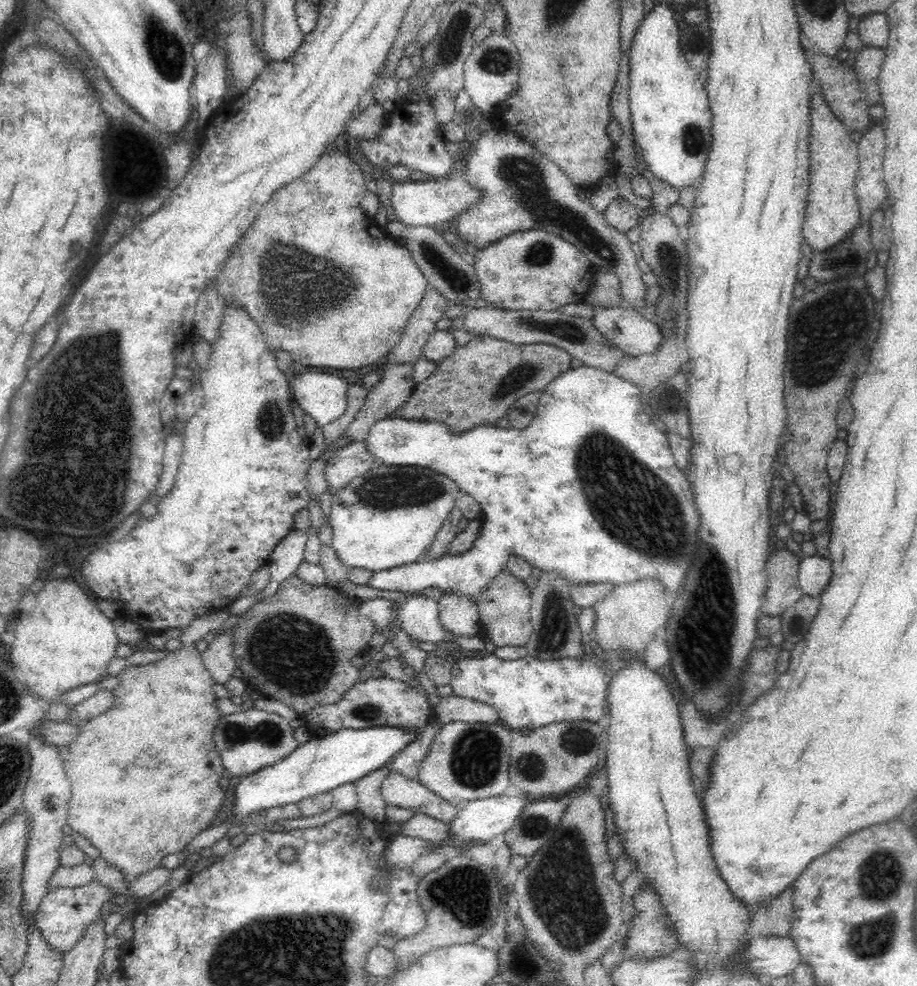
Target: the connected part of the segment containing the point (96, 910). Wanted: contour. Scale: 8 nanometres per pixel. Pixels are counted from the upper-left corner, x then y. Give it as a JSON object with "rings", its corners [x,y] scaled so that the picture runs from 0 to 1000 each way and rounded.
{"rings":[[[103,892],[97,898],[85,901],[64,901],[52,906],[46,913],[41,924],[36,929],[39,944],[48,950],[48,956],[55,965],[65,967],[68,972],[81,961],[81,958],[93,948],[93,943],[108,930],[111,919],[124,911],[118,900]]]}

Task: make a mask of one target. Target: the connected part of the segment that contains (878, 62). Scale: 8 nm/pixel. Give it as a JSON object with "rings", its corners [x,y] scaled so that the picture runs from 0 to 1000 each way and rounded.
{"rings":[[[939,47],[932,57],[929,70],[948,108],[961,105],[957,80],[964,60],[965,50],[947,47]]]}

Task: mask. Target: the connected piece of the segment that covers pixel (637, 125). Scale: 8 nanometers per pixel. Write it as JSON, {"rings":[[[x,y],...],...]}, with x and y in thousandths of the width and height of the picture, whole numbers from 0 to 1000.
{"rings":[[[715,3],[690,37],[686,48],[686,113],[690,140],[700,150],[704,171],[740,195],[766,185],[776,146],[778,116],[770,84],[746,59],[733,16],[727,4]]]}

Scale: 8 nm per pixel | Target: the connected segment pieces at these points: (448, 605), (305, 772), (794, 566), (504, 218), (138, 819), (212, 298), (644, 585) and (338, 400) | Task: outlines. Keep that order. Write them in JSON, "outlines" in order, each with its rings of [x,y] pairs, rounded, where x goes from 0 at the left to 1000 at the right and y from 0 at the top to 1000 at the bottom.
{"outlines":[[[[484,601],[477,612],[480,634],[482,634],[482,638],[484,638],[486,642],[493,644],[493,649],[501,648],[502,646],[517,645],[525,639],[519,612],[510,610],[508,605],[499,605],[499,603],[495,603],[495,601]]],[[[432,737],[371,739],[354,747],[339,748],[317,766],[311,767],[310,771],[257,792],[254,818],[246,832],[253,837],[252,845],[262,842],[260,836],[264,836],[274,826],[325,815],[332,809],[360,804],[369,797],[387,795],[401,785],[418,779],[425,769],[438,762],[449,751],[451,743]]],[[[859,557],[840,561],[835,570],[835,602],[829,617],[831,623],[838,624],[838,626],[851,626],[859,616],[863,616],[876,605],[877,602],[872,593],[870,593],[870,587],[868,587],[872,569]]],[[[545,130],[532,131],[526,134],[519,141],[519,150],[513,155],[513,161],[506,170],[508,184],[513,186],[515,192],[523,196],[519,207],[508,211],[499,219],[497,238],[502,240],[507,248],[515,248],[519,254],[530,252],[532,248],[544,244],[551,239],[563,237],[564,235],[593,234],[606,238],[622,248],[626,248],[639,263],[647,269],[660,270],[675,283],[678,289],[678,303],[683,305],[679,310],[687,310],[696,313],[702,312],[704,306],[702,288],[698,285],[699,275],[694,269],[694,259],[687,253],[689,244],[684,237],[674,235],[656,216],[652,216],[643,204],[635,204],[630,198],[624,184],[615,178],[609,167],[600,164],[595,157],[585,155],[574,141],[567,141],[558,135],[545,133]]],[[[242,619],[215,627],[206,633],[205,639],[198,642],[196,646],[198,655],[196,658],[185,660],[180,668],[169,673],[147,675],[134,680],[129,686],[131,694],[123,700],[125,710],[123,714],[125,715],[109,726],[100,727],[95,731],[91,730],[85,736],[88,741],[83,751],[71,758],[63,759],[74,794],[79,799],[79,811],[76,811],[73,828],[74,839],[77,839],[81,844],[92,851],[96,851],[105,861],[109,862],[109,867],[115,874],[131,880],[137,886],[140,894],[146,892],[155,884],[172,880],[172,878],[176,878],[176,872],[179,868],[195,864],[195,862],[203,859],[215,846],[224,842],[226,838],[229,838],[236,822],[245,811],[245,801],[240,800],[239,793],[246,781],[244,781],[240,766],[233,760],[233,754],[231,753],[233,736],[236,736],[236,732],[241,727],[240,723],[236,721],[236,717],[233,717],[234,705],[231,702],[231,696],[233,696],[234,692],[221,674],[219,664],[212,658],[212,651],[219,649],[230,639],[244,637],[244,633],[249,631],[252,625],[253,623]]],[[[234,286],[229,292],[222,293],[219,302],[216,302],[212,320],[212,333],[227,347],[229,351],[236,349],[244,320],[244,309],[239,304],[234,293]]],[[[711,587],[672,593],[663,604],[646,615],[648,635],[644,646],[652,656],[661,661],[695,663],[704,661],[706,653],[714,646],[718,638],[726,635],[728,629],[728,606],[722,594]]],[[[334,377],[317,381],[315,400],[332,420],[351,434],[377,418],[379,390],[364,379]]]]}

